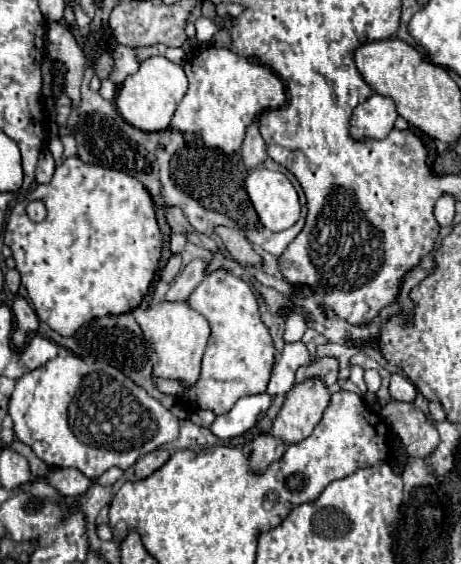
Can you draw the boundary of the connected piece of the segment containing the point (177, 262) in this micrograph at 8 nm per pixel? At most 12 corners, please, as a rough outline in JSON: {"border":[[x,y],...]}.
{"border":[[173,254],[161,280],[169,284],[181,272],[181,256]]}

